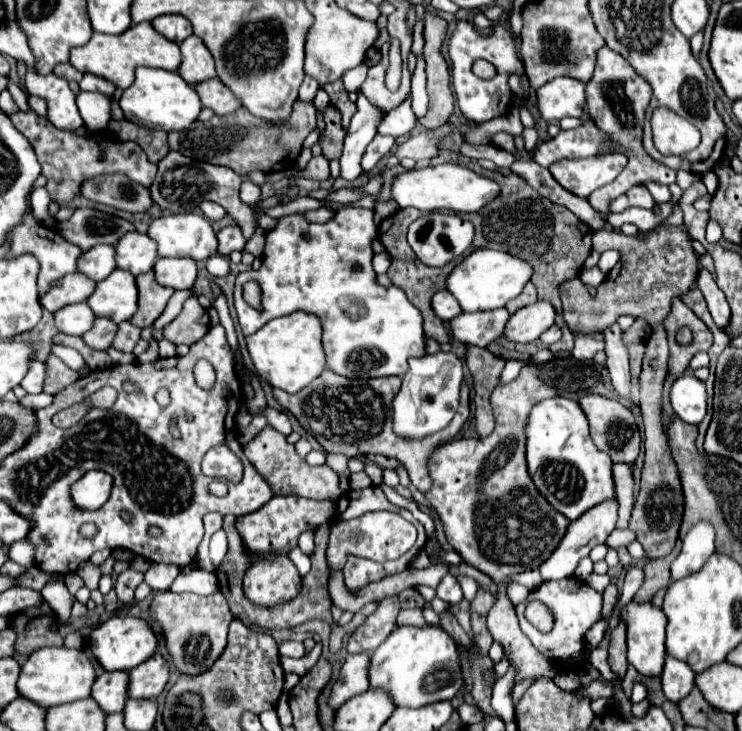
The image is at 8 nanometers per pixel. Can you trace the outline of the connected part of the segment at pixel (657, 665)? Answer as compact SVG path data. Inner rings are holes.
M631 601L621 619L627 623L627 661L645 677L657 677L665 661L665 615L651 603Z

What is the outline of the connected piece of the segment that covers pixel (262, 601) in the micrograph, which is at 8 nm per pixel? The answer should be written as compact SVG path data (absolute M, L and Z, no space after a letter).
M273 497L267 501L257 513L249 513L245 517L237 517L237 531L251 559L249 569L243 577L243 593L257 607L277 607L289 603L301 593L301 575L293 561L289 559L289 551L297 547L297 539L303 531L315 531L319 525L327 525L333 521L337 513L337 505L333 501L313 501L301 497Z

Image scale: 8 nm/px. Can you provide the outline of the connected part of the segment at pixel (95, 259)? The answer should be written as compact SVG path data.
M95 245L77 261L77 271L87 275L93 281L103 281L115 269L115 249L109 245Z

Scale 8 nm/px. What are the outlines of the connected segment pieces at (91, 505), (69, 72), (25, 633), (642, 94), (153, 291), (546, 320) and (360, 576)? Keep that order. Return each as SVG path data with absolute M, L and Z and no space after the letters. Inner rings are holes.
M87 471L71 489L73 501L79 509L97 509L101 507L111 493L113 479L105 471Z
M61 63L61 65L57 65L57 67L53 69L53 73L55 73L57 77L65 79L65 81L69 81L69 79L83 79L83 73L79 73L71 63Z
M45 599L39 605L27 607L9 617L9 629L15 631L15 651L19 655L29 655L41 647L61 647L63 637L55 631L55 613Z
M601 47L597 51L597 65L595 65L595 73L591 77L591 81L587 81L585 85L585 93L587 93L587 105L589 105L589 115L591 121L599 127L599 131L603 131L605 135L609 133L617 151L627 151L629 153L629 165L625 167L625 171L613 181L613 187L605 187L595 191L587 201L591 203L591 207L601 213L607 215L609 213L609 203L623 195L625 191L629 191L633 185L645 185L649 181L659 183L659 185L671 185L675 181L675 171L653 161L643 145L641 145L641 133L643 133L643 119L645 119L645 107L651 101L651 87L649 83L639 77L635 73L635 69L629 65L627 59L623 59L619 53L611 51L609 47Z
M153 271L137 275L137 287L139 287L139 307L129 321L143 329L151 327L153 321L163 313L169 297L173 295L173 289L157 285L157 281L153 281Z
M537 301L529 307L517 309L509 317L505 325L505 337L513 343L533 343L553 323L555 323L555 309L547 301Z
M413 515L411 517L405 517L405 519L409 519L417 527L417 531L419 531L419 537L417 537L415 547L409 549L399 559L385 561L385 563L377 563L377 561L371 561L371 559L361 559L361 557L350 555L349 559L347 559L347 565L343 567L343 575L345 575L345 585L347 585L347 589L351 593L363 589L363 585L369 585L373 581L381 581L387 575L393 575L393 573L403 571L409 565L409 561L413 559L413 555L423 549L425 541L427 541L427 535L425 535L423 525Z

